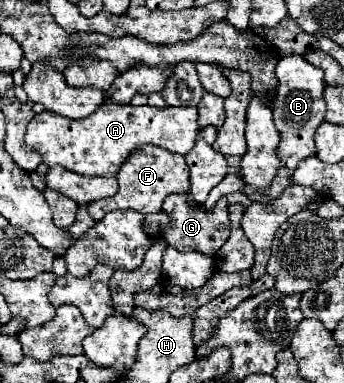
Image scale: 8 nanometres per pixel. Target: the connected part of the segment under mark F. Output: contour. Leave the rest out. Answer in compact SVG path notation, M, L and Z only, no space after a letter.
M143 145L139 149L135 149L131 153L131 157L127 157L121 165L121 169L117 171L117 183L119 183L119 191L113 197L107 199L99 199L95 203L89 203L89 215L93 221L101 221L105 217L105 213L109 211L125 211L125 209L133 209L139 211L143 215L149 213L159 213L163 199L171 193L187 193L189 191L189 171L187 171L187 163L183 155L175 155L169 153L161 147L153 147L153 145Z

